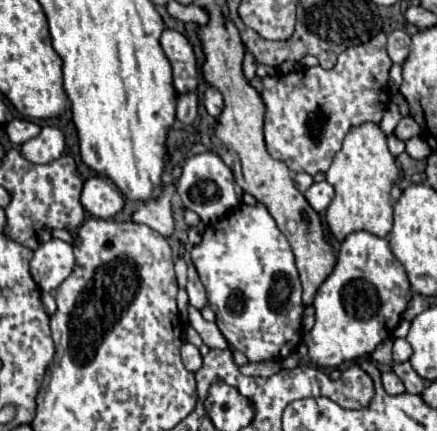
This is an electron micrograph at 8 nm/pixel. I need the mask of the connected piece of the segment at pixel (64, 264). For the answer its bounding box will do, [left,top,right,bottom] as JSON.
[30,240,74,290]

